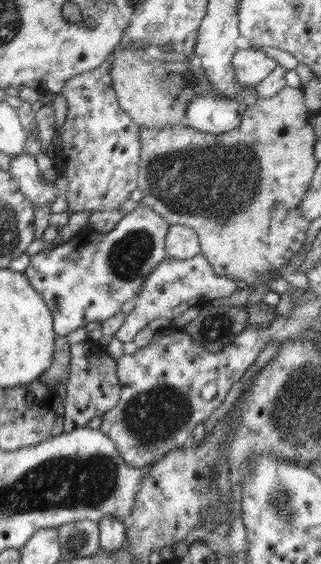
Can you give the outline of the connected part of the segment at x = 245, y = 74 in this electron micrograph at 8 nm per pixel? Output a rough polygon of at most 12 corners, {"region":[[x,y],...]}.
{"region":[[256,48],[237,49],[236,80],[247,88],[261,84],[277,66]]}

